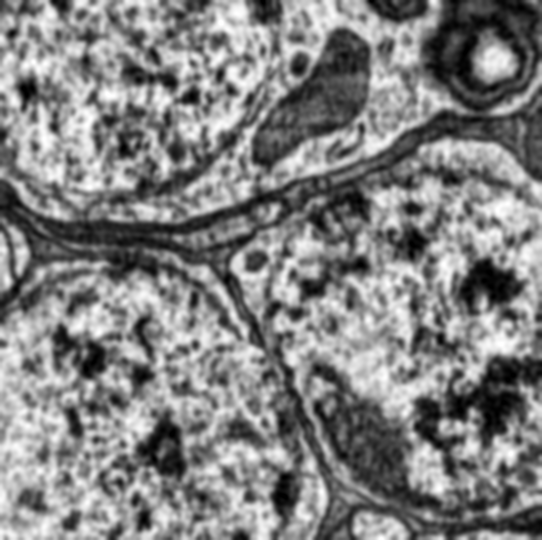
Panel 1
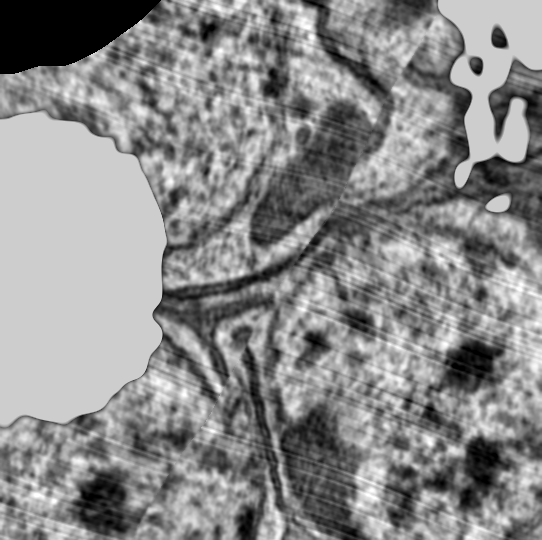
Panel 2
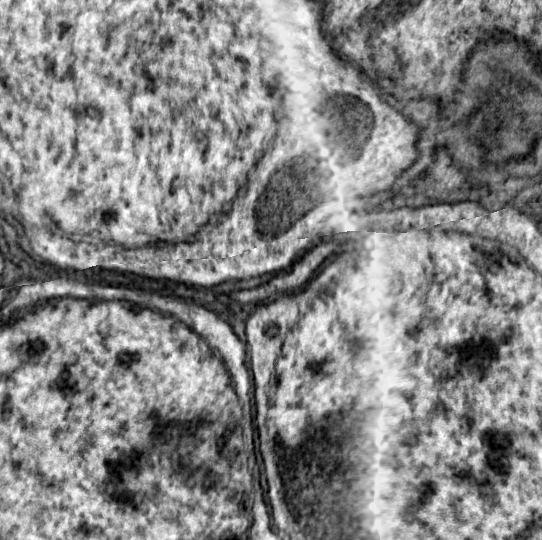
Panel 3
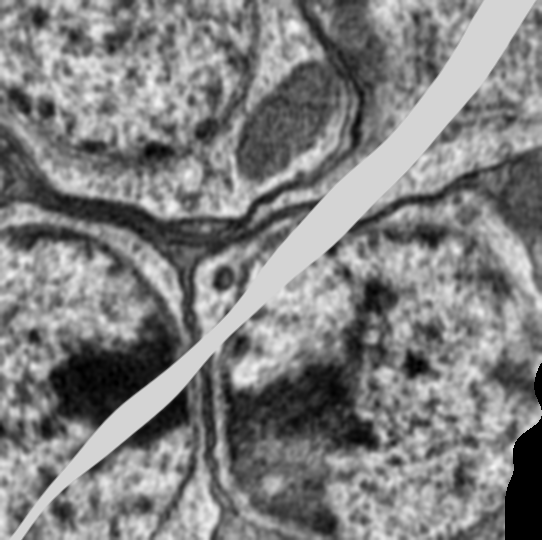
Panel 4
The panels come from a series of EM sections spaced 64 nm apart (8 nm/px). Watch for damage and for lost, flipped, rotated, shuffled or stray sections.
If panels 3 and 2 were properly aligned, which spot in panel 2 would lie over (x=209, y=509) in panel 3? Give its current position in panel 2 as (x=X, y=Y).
(x=227, y=487)

